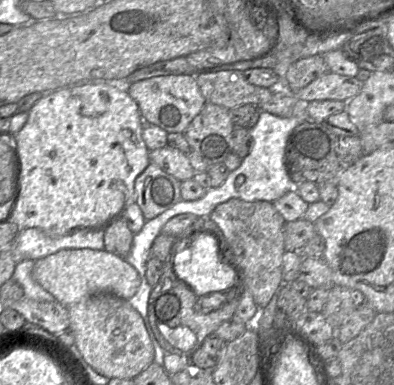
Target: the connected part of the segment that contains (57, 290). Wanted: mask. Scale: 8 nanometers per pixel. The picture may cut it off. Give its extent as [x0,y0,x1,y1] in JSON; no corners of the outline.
[32,249,141,307]

